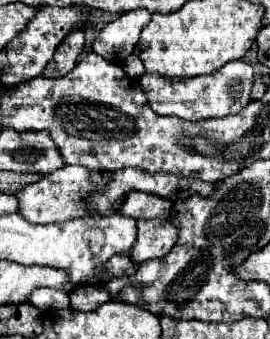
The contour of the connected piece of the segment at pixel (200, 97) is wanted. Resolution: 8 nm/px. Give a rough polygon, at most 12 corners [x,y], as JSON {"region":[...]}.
{"region":[[242,60],[214,74],[140,86],[158,116],[222,118],[250,102]]}

